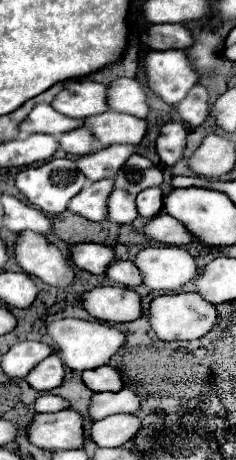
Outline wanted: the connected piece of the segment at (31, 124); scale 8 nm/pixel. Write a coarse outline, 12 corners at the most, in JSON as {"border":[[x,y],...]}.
{"border":[[50,104],[36,108],[20,132],[56,136],[82,126],[82,120],[60,116]]}

